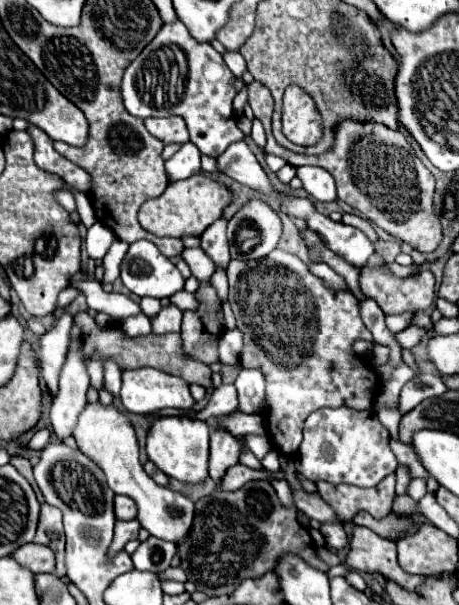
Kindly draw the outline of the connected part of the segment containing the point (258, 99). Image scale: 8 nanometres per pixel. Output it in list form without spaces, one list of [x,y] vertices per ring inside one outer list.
[[[257,81],[249,85],[249,105],[255,117],[263,123],[267,133],[267,153],[283,157],[289,165],[317,165],[327,169],[337,183],[337,199],[351,205],[363,213],[371,223],[397,237],[399,241],[409,243],[417,251],[431,253],[443,239],[443,227],[437,215],[433,213],[433,193],[435,177],[431,171],[415,157],[409,141],[399,133],[391,131],[379,123],[353,123],[345,121],[335,131],[335,145],[323,155],[299,155],[275,143],[271,133],[271,115],[273,115],[273,95],[269,89]]]

